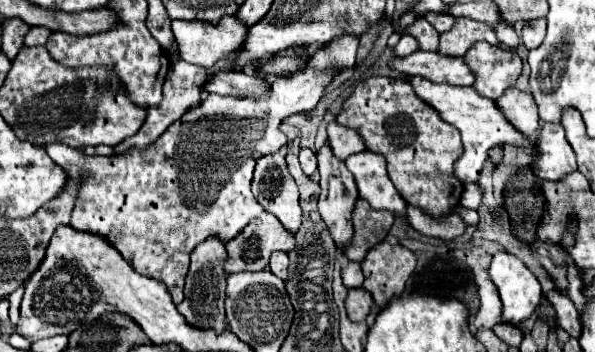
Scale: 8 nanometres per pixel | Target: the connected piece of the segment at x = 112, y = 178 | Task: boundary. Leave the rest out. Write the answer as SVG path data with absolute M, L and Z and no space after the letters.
M340 35L340 39L318 47L306 61L304 69L288 77L276 77L266 97L236 99L210 93L198 107L176 119L176 123L172 123L152 145L144 149L134 147L122 155L90 157L60 143L44 147L50 159L64 167L68 179L78 181L78 197L72 209L70 225L80 231L92 231L106 237L126 259L132 261L136 271L164 283L174 303L180 305L184 299L184 277L188 273L192 249L208 235L218 235L222 241L230 241L262 213L260 203L250 191L256 159L260 159L260 155L276 153L286 145L286 135L278 129L284 117L298 111L312 111L334 77L356 65L358 41L360 39L356 39L356 35Z

